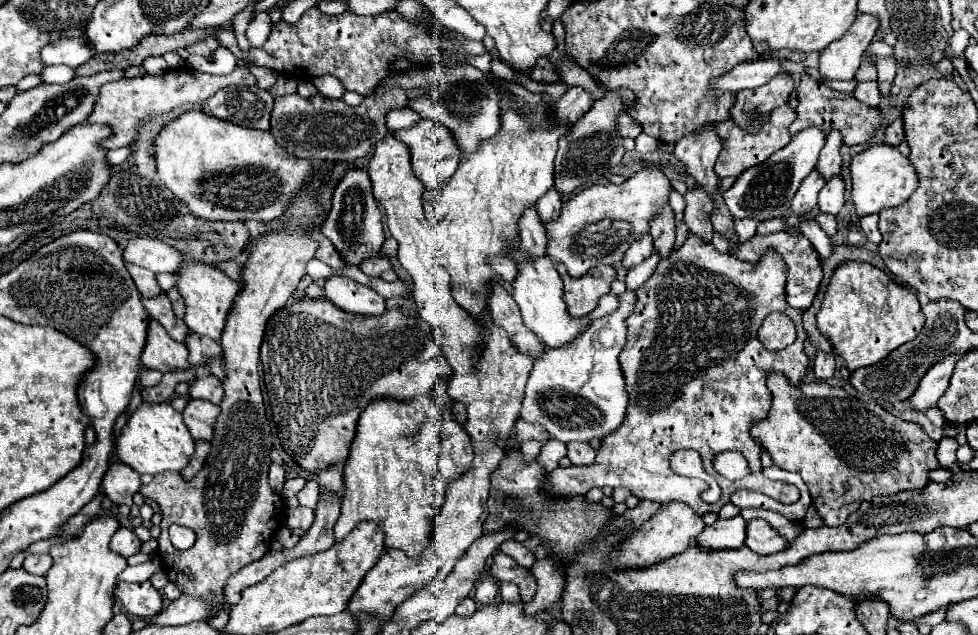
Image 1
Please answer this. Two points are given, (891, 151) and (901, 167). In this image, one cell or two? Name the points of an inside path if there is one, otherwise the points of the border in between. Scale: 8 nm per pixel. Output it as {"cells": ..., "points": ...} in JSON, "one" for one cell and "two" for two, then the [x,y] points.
{"cells":"one","points":[[897,161]]}

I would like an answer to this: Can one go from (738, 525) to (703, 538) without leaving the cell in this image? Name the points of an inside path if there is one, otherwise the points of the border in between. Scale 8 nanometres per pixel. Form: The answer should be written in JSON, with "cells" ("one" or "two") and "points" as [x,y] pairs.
{"cells":"one","points":[[721,535]]}

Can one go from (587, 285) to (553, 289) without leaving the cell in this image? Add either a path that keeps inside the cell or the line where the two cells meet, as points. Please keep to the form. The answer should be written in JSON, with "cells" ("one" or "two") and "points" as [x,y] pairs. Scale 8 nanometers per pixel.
{"cells":"two","points":[[556,263],[557,272],[564,284],[564,299],[567,305],[567,312],[571,318],[582,318],[591,314],[597,308],[599,300],[610,293]]}

